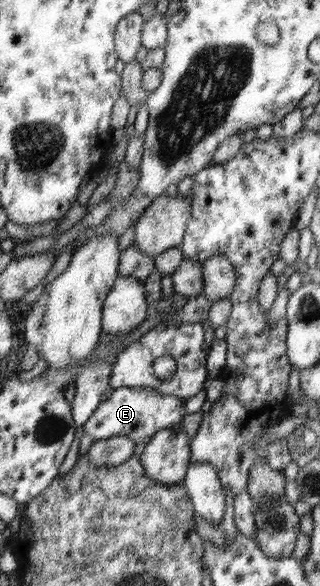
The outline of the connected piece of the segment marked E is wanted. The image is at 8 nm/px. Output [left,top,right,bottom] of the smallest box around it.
[82,387,185,445]

